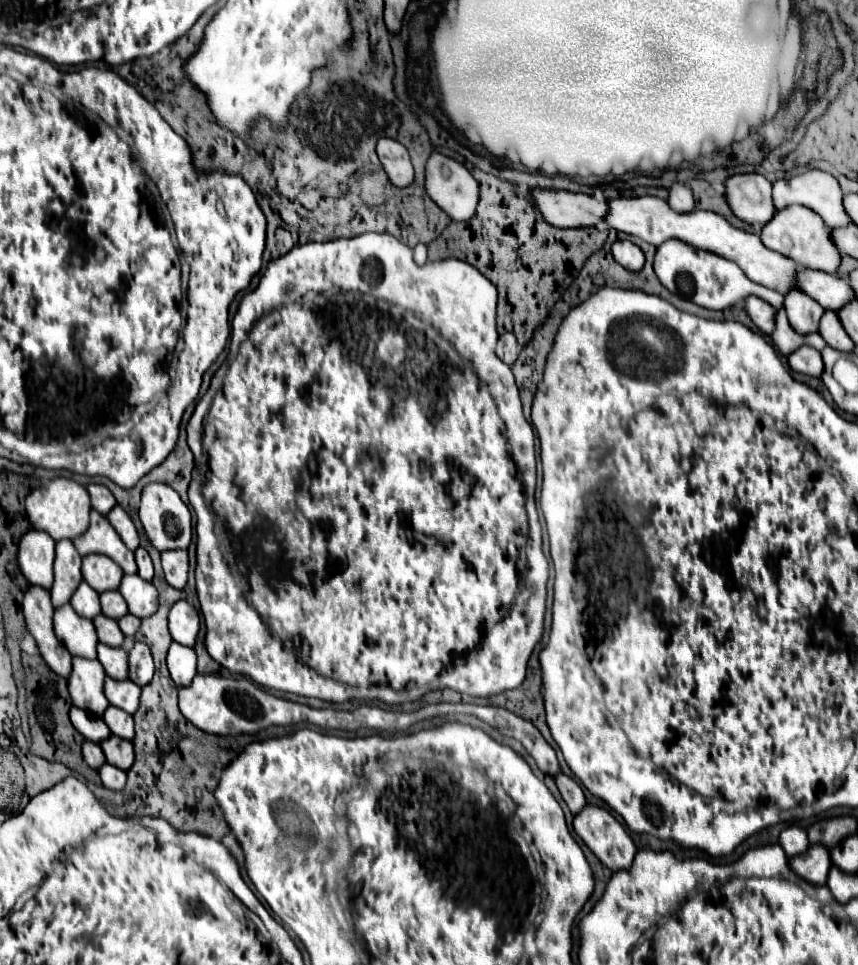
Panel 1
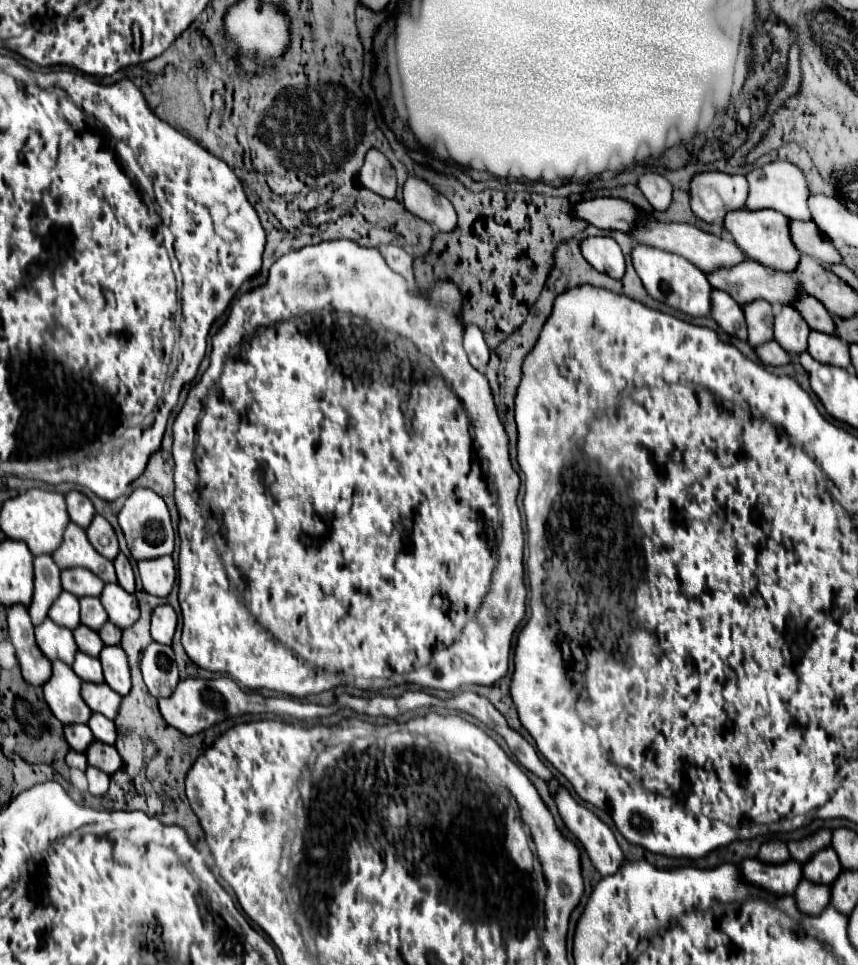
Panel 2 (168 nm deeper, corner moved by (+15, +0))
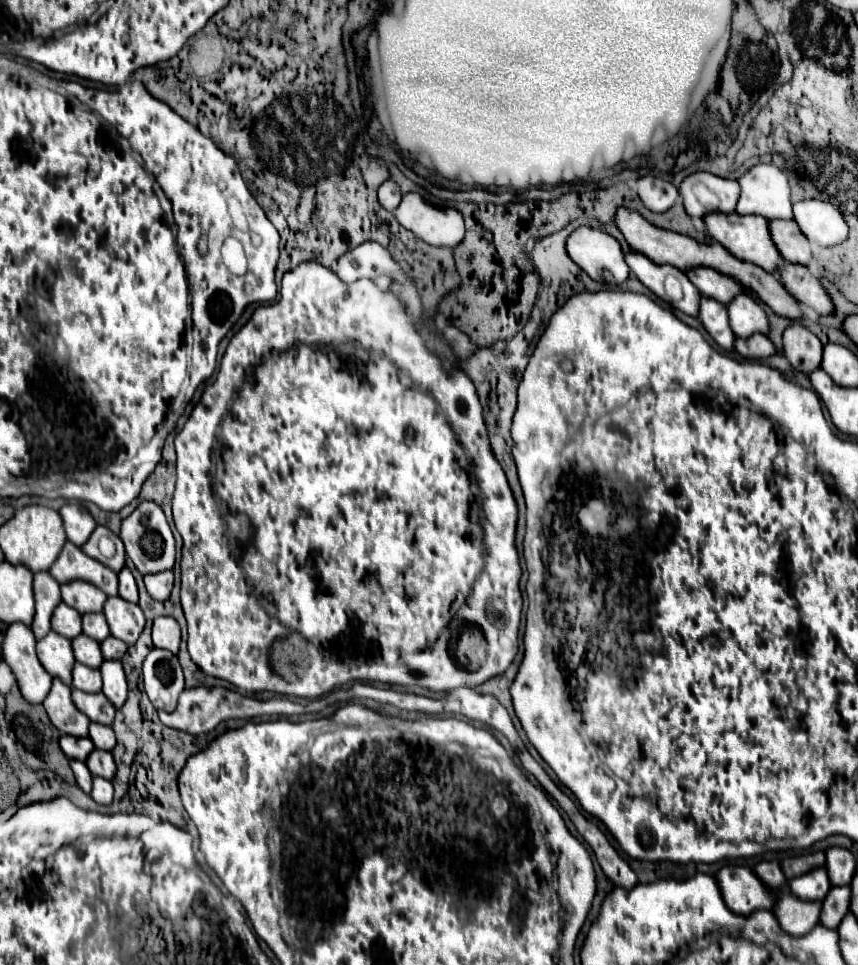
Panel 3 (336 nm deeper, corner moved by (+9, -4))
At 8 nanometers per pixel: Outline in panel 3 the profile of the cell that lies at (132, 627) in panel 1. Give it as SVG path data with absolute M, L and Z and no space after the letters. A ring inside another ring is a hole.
M108 636L100 646L102 646L102 652L104 652L104 658L122 658L128 650L128 646L114 636Z

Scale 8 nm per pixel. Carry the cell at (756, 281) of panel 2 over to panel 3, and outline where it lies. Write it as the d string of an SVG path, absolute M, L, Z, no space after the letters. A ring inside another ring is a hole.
M694 268L688 272L690 282L702 292L702 296L720 300L722 304L730 304L738 294L744 294L748 290L744 284L740 284L736 278L722 274L714 268Z

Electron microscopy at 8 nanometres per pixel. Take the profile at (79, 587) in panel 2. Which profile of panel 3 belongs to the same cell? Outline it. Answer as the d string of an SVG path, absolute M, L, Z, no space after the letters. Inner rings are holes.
M74 580L70 584L62 584L62 600L72 608L76 608L80 614L86 614L86 612L100 612L106 602L106 594L98 592L94 584Z

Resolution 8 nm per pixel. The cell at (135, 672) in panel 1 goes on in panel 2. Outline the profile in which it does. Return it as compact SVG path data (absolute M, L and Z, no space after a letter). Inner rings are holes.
M104 646L98 660L102 664L104 682L120 696L126 696L130 692L130 670L124 650L120 646Z

